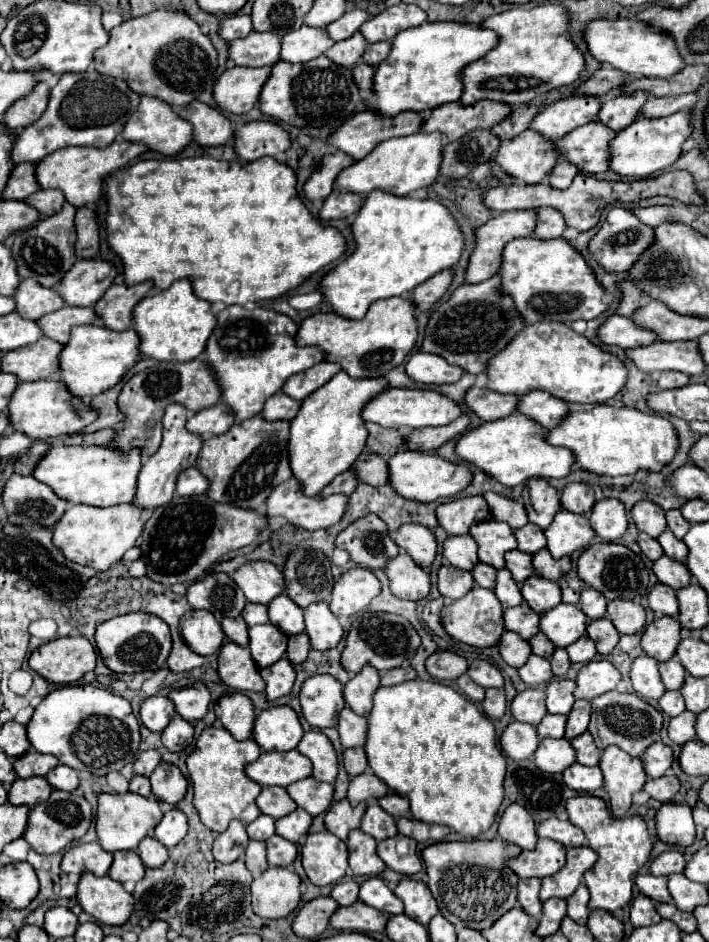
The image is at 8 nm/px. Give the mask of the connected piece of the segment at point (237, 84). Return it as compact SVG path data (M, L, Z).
M231 66L227 68L215 82L213 96L221 110L233 114L247 114L257 106L261 88L265 80L269 80L273 66L261 68L245 68Z

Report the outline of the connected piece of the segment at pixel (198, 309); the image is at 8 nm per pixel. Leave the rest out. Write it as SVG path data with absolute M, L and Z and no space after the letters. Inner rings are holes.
M187 278L177 280L177 284L167 290L159 290L153 296L143 298L133 310L133 322L135 332L141 338L141 354L157 360L175 362L189 362L199 358L205 352L207 340L217 326L217 318L211 312L211 304L195 296L193 284Z

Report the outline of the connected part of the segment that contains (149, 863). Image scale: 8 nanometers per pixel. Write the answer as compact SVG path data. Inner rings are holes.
M149 836L141 840L137 852L139 852L139 856L141 856L141 860L147 868L157 868L157 866L165 864L165 860L169 858L167 848L161 842L157 842L155 838L149 838Z

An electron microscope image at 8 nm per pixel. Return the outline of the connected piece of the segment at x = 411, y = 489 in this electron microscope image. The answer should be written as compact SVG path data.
M401 450L389 460L389 484L395 488L397 494L409 498L409 500L421 500L421 502L433 502L437 498L451 498L459 492L463 492L471 480L473 474L465 464L449 462L435 452L413 452L413 450Z

